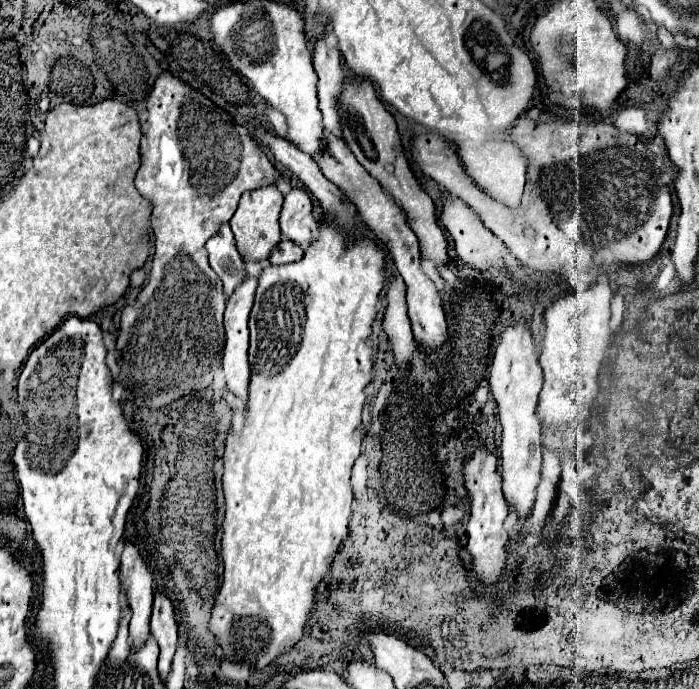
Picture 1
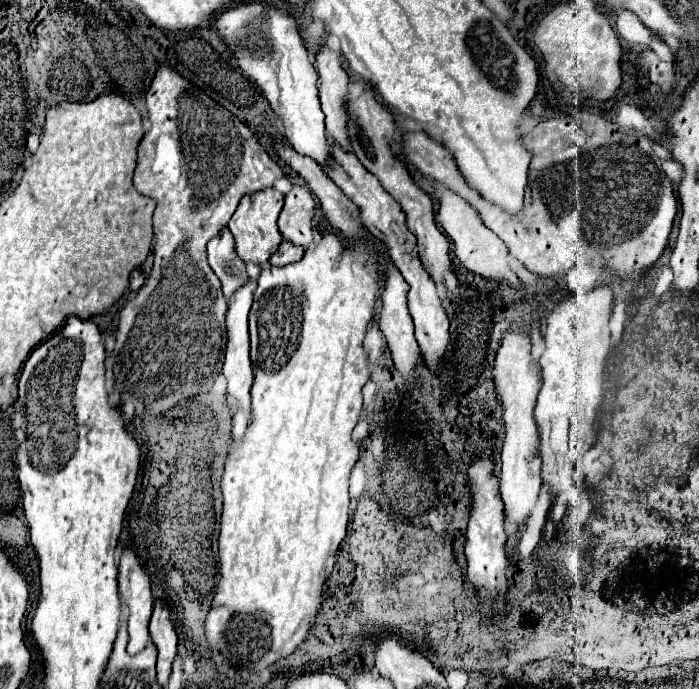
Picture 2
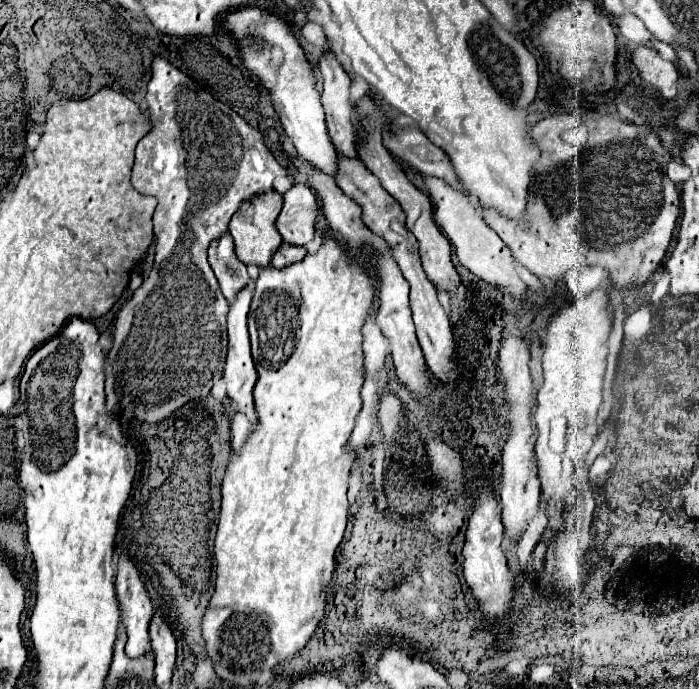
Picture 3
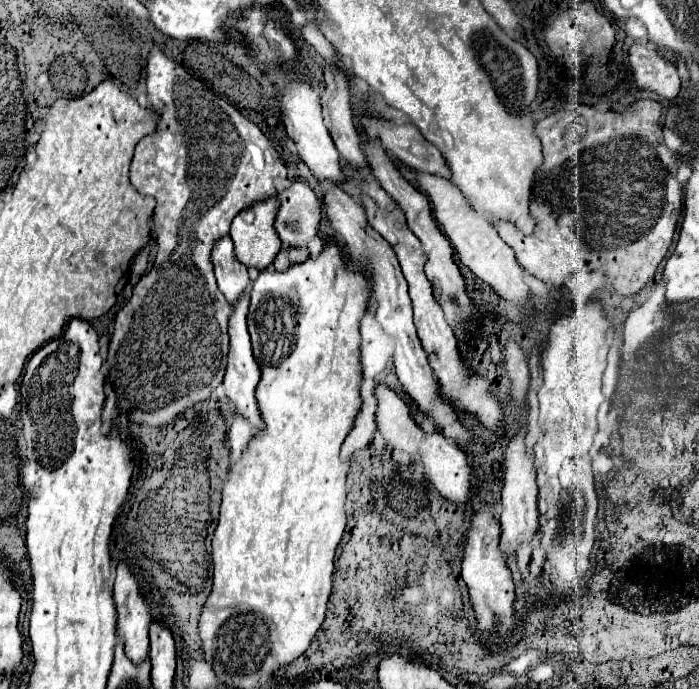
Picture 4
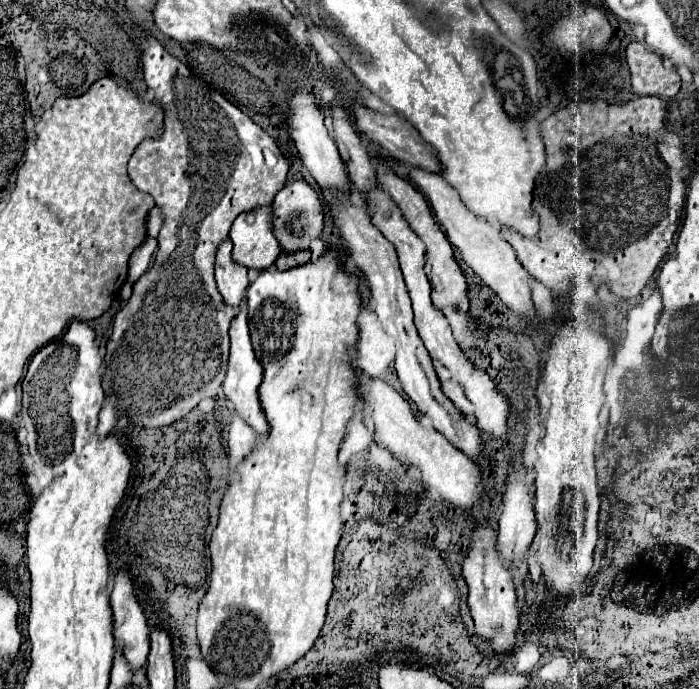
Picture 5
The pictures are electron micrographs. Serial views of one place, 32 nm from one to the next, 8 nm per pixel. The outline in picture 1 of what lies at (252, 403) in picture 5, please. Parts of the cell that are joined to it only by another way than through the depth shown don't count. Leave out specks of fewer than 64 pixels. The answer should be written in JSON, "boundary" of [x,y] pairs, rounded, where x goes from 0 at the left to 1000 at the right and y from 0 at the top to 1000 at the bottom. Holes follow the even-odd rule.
{"boundary":[[[352,403],[335,427],[323,438],[323,453],[320,453],[320,476],[323,476],[323,502],[320,502],[320,543],[326,552],[326,566],[340,575],[349,583],[349,592],[355,589],[355,560],[358,560],[358,525],[355,525],[355,456],[363,441],[363,421],[366,421],[369,406],[366,403]]]}

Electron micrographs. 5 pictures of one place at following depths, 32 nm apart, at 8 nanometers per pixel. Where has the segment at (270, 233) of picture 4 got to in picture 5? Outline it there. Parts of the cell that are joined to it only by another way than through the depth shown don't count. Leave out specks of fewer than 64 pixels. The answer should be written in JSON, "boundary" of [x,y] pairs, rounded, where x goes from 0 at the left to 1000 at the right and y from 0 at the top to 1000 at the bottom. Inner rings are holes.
{"boundary":[[[386,299],[383,302],[366,302],[361,308],[343,311],[329,334],[329,348],[335,354],[332,360],[332,377],[343,386],[352,389],[363,389],[363,392],[378,392],[386,389],[395,374],[401,372],[401,354],[389,340],[389,322],[386,322]]]}

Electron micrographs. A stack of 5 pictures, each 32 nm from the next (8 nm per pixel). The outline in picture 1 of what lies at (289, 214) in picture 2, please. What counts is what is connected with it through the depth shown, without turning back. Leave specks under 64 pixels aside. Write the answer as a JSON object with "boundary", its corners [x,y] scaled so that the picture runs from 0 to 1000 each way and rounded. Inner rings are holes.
{"boundary":[[[412,279],[406,284],[406,299],[401,311],[401,334],[421,354],[438,360],[446,351],[446,337],[441,328],[441,313],[449,296],[429,296],[429,279]]]}

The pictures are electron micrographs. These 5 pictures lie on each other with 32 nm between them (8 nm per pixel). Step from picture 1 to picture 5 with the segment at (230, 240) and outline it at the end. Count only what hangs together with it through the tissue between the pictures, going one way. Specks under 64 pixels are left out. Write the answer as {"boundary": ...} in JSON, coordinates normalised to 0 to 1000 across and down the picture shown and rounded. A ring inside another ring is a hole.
{"boundary":[[[323,348],[323,354],[315,354],[309,372],[309,409],[320,438],[338,447],[349,435],[349,424],[355,418],[355,398],[349,386],[332,380],[329,366],[332,366],[329,348]]]}

